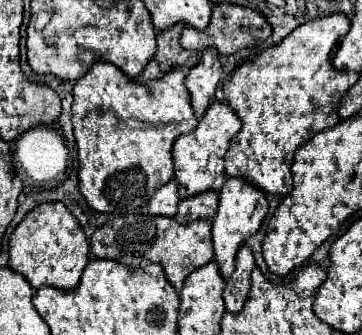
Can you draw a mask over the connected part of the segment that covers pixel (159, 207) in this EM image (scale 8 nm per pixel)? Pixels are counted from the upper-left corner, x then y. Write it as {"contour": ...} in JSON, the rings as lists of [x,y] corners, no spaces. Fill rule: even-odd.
{"contour":[[[169,180],[165,186],[161,186],[155,196],[149,200],[149,212],[157,216],[175,216],[179,204],[179,190],[177,180]]]}

